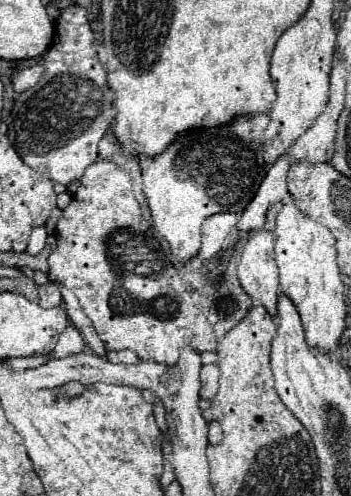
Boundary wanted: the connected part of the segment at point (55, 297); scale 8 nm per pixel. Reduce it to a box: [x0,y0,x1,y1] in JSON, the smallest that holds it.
[39,281,63,309]

